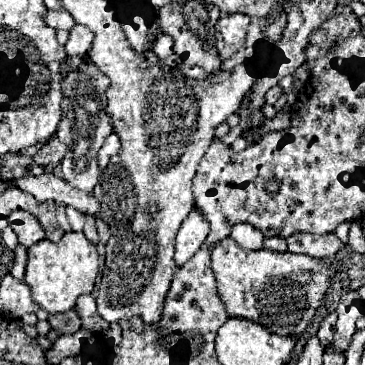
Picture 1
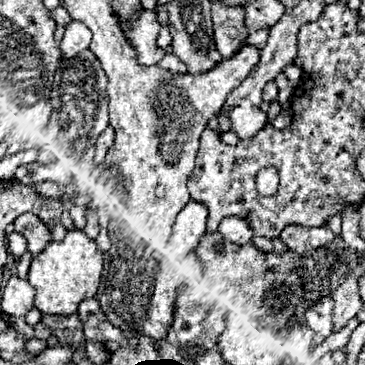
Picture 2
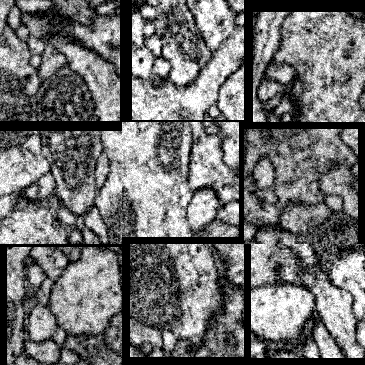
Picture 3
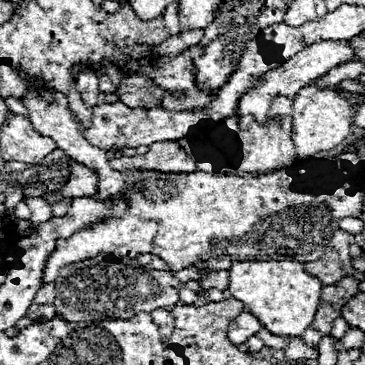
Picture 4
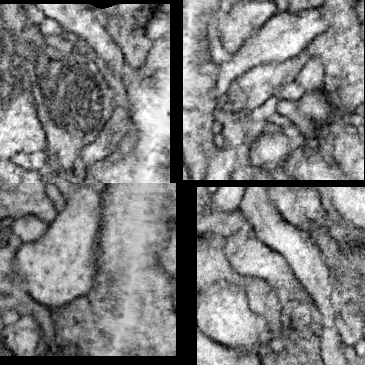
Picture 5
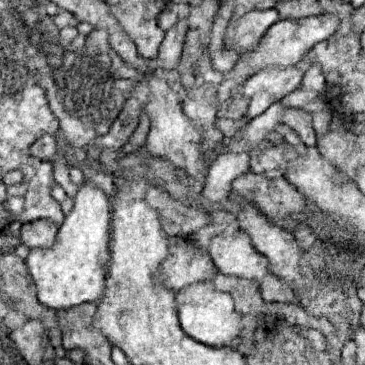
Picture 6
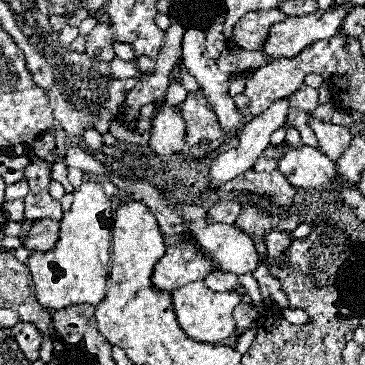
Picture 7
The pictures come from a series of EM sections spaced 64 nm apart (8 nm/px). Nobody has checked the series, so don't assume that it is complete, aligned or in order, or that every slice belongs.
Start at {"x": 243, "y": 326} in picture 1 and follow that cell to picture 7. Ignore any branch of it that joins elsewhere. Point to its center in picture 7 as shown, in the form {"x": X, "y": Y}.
{"x": 207, "y": 317}

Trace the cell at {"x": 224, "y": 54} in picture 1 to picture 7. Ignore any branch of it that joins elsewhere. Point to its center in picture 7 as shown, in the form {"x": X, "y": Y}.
{"x": 250, "y": 34}

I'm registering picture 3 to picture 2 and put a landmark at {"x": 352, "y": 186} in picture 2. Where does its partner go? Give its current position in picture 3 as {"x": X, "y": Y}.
{"x": 347, "y": 162}

